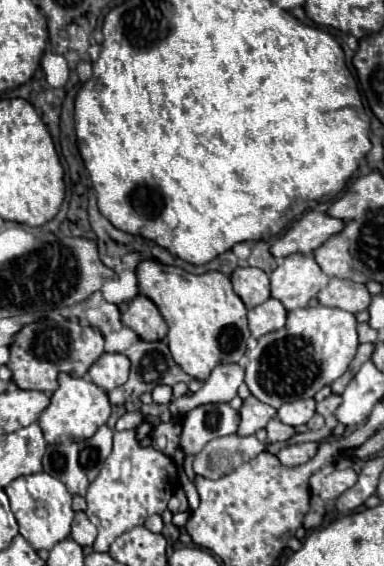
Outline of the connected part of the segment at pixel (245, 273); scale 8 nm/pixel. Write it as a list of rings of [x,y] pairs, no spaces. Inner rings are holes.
[[[237,267],[231,273],[231,281],[233,281],[233,289],[235,293],[243,299],[243,303],[251,309],[261,305],[263,301],[267,301],[271,297],[271,289],[269,289],[269,277],[263,269],[255,269],[255,267]]]

